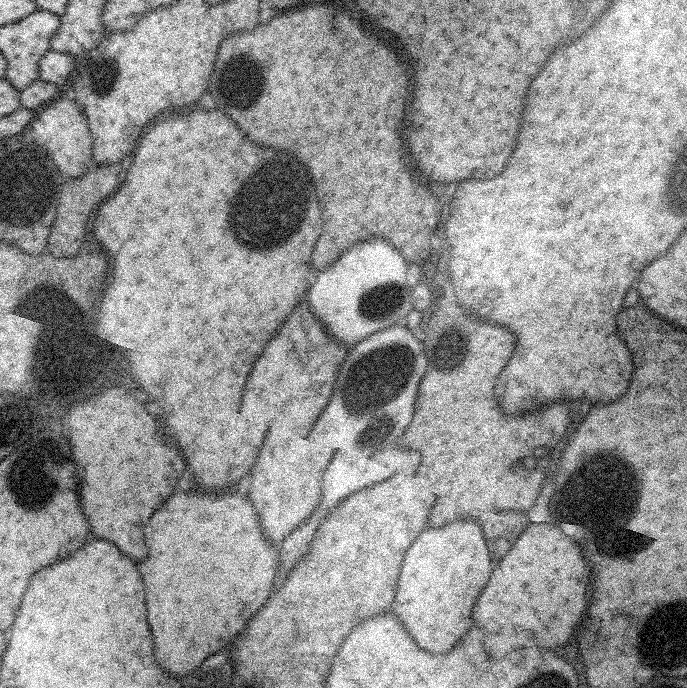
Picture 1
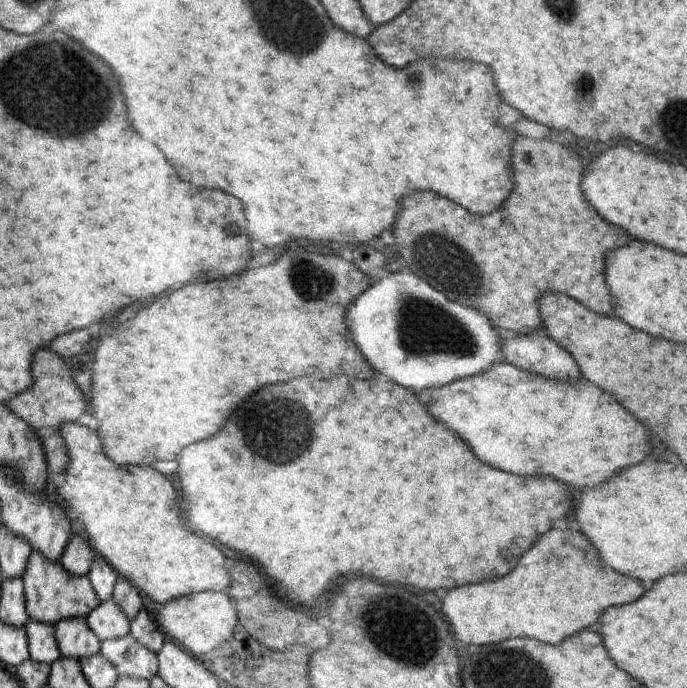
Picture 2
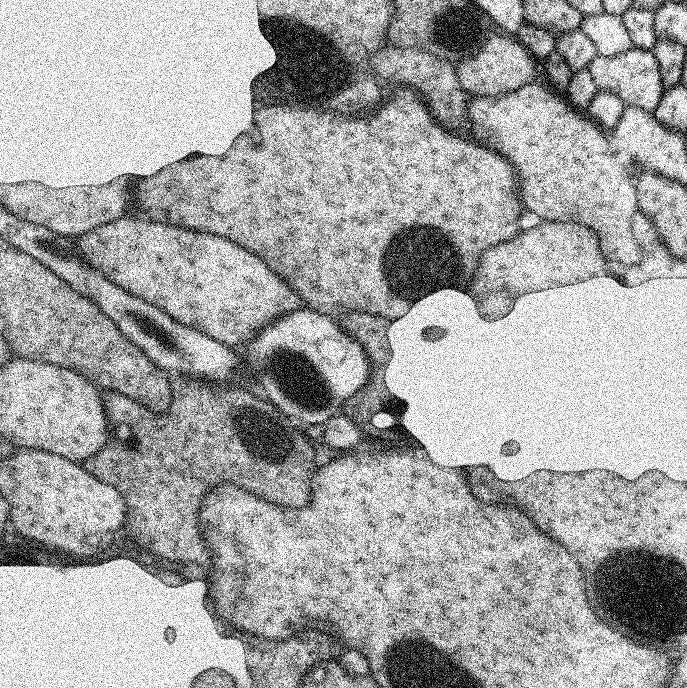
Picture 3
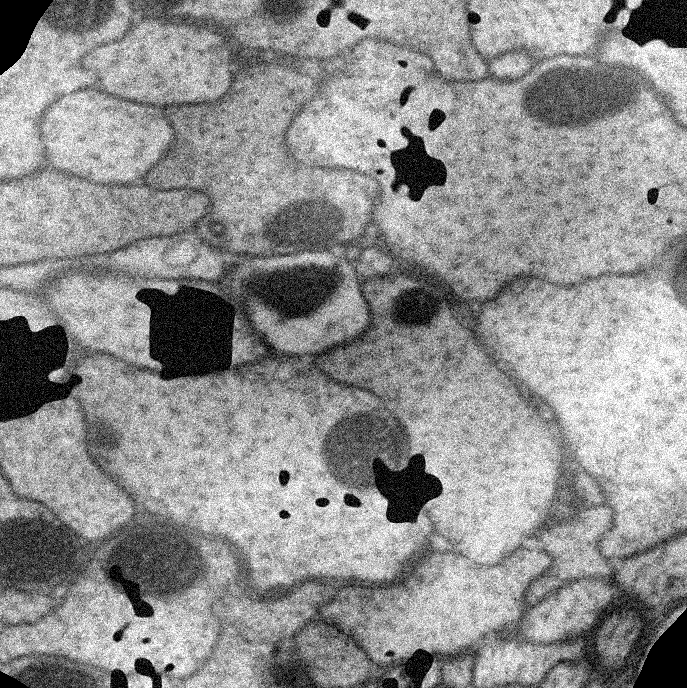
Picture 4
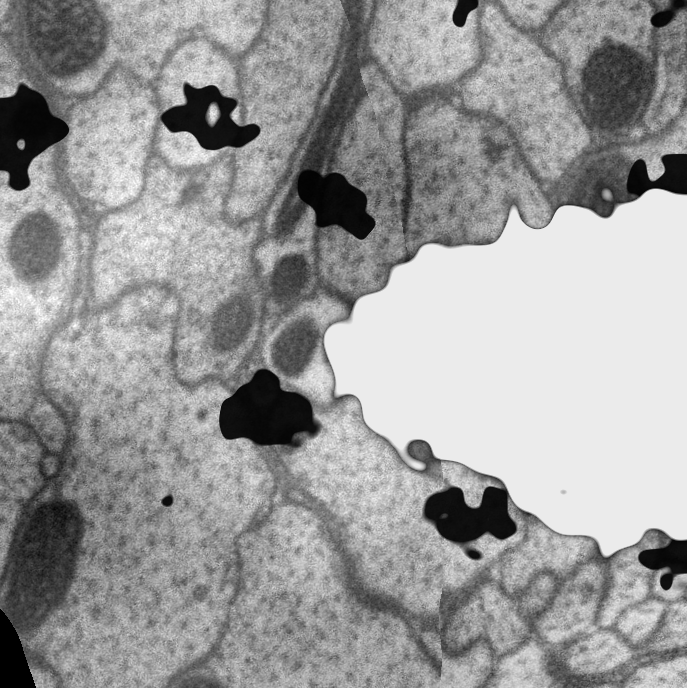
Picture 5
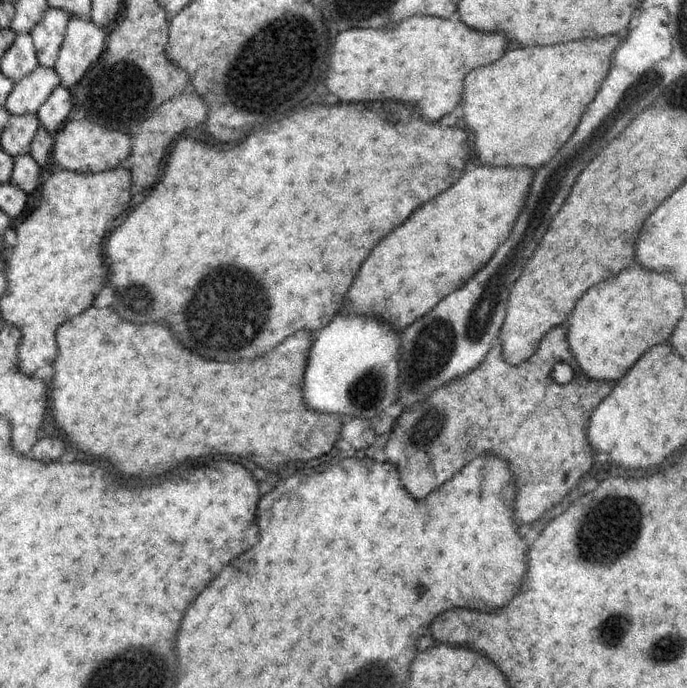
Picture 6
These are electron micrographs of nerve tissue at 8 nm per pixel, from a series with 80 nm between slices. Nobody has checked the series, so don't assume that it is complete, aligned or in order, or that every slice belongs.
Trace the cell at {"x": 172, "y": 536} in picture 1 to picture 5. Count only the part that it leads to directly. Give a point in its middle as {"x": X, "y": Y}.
{"x": 425, "y": 30}

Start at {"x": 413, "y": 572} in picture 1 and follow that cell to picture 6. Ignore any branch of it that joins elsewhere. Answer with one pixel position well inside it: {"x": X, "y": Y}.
{"x": 616, "y": 321}

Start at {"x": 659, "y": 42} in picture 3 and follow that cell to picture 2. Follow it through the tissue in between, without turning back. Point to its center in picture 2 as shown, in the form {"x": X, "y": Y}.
{"x": 12, "y": 609}

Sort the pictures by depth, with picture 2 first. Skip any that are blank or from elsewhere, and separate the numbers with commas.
2, 4, 3, 5, 6, 1

